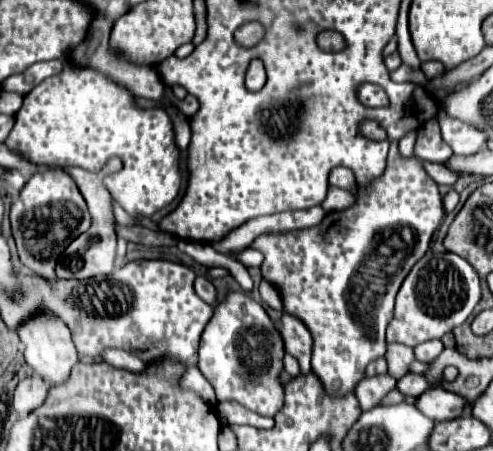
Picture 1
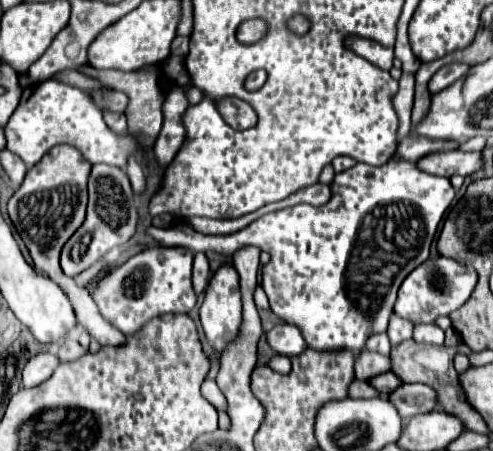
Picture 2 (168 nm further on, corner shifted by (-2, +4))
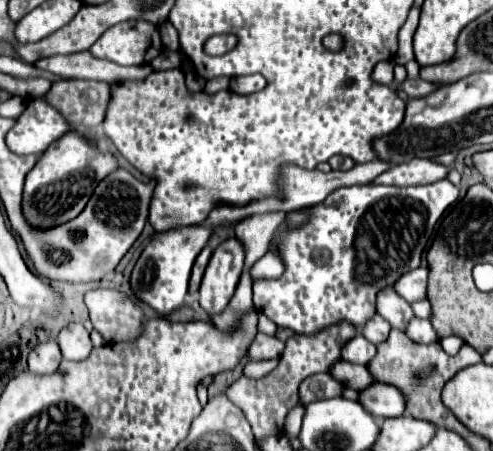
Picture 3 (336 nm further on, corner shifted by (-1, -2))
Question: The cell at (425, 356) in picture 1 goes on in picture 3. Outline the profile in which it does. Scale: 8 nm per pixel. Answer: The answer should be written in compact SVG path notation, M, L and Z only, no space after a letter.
M413 316L413 320L409 320L407 328L405 328L405 334L415 340L415 342L423 342L423 344L429 344L429 342L437 342L439 336L435 334L433 326L429 320L423 320L423 318L417 318Z

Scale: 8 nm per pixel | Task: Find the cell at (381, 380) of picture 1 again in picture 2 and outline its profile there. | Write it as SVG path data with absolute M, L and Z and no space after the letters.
M360 352L356 356L356 364L354 364L354 370L356 370L356 378L362 380L362 382L368 382L370 378L378 376L378 374L384 374L384 372L390 372L392 370L392 360L382 356L382 354L376 354L376 352Z

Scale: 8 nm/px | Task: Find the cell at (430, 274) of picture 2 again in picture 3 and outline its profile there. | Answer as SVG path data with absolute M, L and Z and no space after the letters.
M419 266L411 272L407 272L405 276L401 276L395 282L395 290L399 296L403 296L407 302L415 302L425 298L427 294L427 268Z

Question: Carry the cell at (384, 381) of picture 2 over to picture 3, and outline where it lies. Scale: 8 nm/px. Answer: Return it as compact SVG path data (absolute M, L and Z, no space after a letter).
M339 360L339 364L335 364L335 368L331 368L329 374L335 380L339 380L345 388L353 388L353 390L363 390L375 382L365 366L347 364L345 360Z

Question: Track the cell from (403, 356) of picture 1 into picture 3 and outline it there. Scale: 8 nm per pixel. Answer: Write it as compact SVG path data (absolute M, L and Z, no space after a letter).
M383 288L377 296L377 312L391 322L393 328L405 330L407 322L413 318L411 306L393 290L393 288Z

